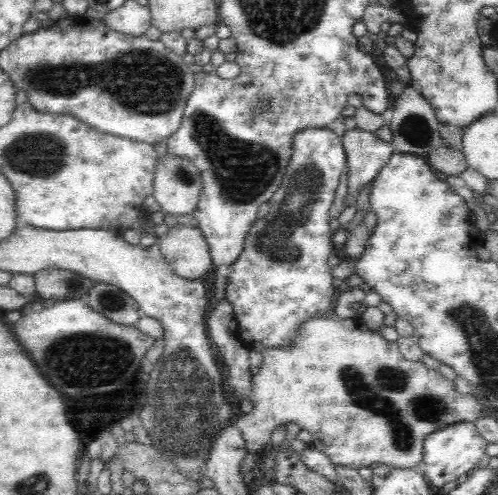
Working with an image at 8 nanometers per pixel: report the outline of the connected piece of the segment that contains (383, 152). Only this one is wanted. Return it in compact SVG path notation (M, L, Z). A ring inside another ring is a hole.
M348 128L340 138L346 153L348 196L356 202L362 189L372 184L394 150L375 132L364 129Z

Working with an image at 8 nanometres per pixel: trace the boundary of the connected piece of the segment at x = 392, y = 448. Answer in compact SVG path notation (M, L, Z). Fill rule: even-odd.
M331 311L325 316L318 316L311 320L306 320L296 332L296 339L291 344L279 348L268 348L262 352L262 364L260 371L252 379L251 402L254 406L252 412L243 413L236 416L234 424L242 432L248 452L265 451L269 447L271 435L276 428L284 427L290 422L299 424L302 430L307 430L313 437L311 446L324 453L333 464L341 464L350 468L368 467L370 464L378 463L388 465L393 468L414 468L420 464L422 454L424 454L424 440L432 435L437 429L445 428L448 424L454 424L458 421L469 420L473 422L482 414L482 405L476 401L473 395L461 395L456 391L455 384L445 380L442 374L436 370L430 370L423 363L409 362L398 351L395 342L388 342L382 337L381 332L370 331L362 320L353 320L353 318L339 318Z

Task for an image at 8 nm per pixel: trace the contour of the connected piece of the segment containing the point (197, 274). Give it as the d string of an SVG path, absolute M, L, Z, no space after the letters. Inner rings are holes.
M176 225L156 237L160 253L168 266L182 278L198 279L212 266L209 246L203 232L188 225Z

